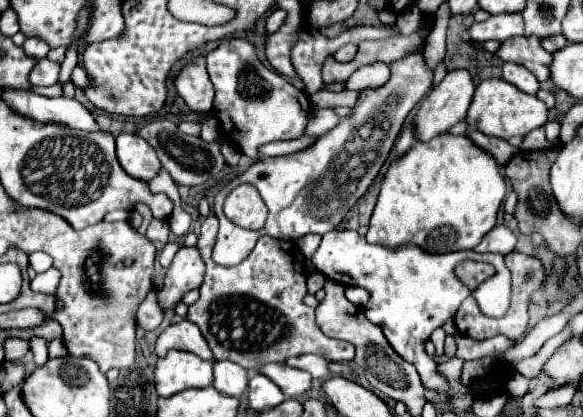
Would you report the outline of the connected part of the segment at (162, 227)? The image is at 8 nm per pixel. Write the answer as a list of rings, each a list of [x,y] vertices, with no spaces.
[[[153,220],[147,228],[147,238],[151,242],[161,242],[161,244],[167,244],[167,238],[169,238],[169,224],[163,220]]]

